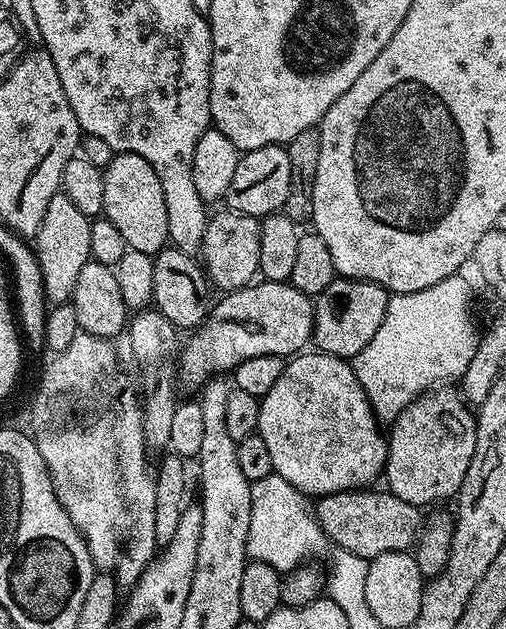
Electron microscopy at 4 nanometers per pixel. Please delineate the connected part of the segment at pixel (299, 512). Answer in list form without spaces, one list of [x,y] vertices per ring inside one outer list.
[[[271,473],[265,479],[251,482],[251,514],[247,555],[250,560],[269,563],[281,575],[287,575],[310,557],[319,557],[329,549],[325,531],[315,518],[312,502],[297,487]]]

